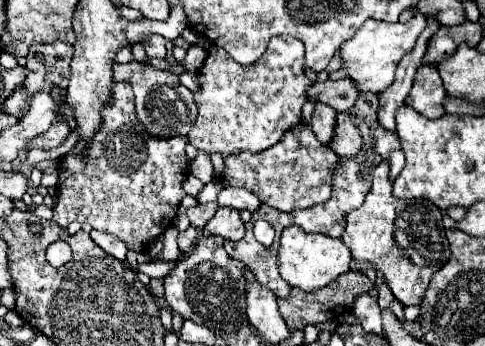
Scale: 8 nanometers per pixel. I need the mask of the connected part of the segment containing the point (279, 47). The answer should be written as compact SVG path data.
M292 36L272 38L264 56L248 66L234 62L224 48L212 46L198 72L200 92L194 94L198 118L188 132L188 142L208 154L220 152L224 158L242 150L262 152L272 148L302 114L304 92L312 84L304 68L304 44Z

